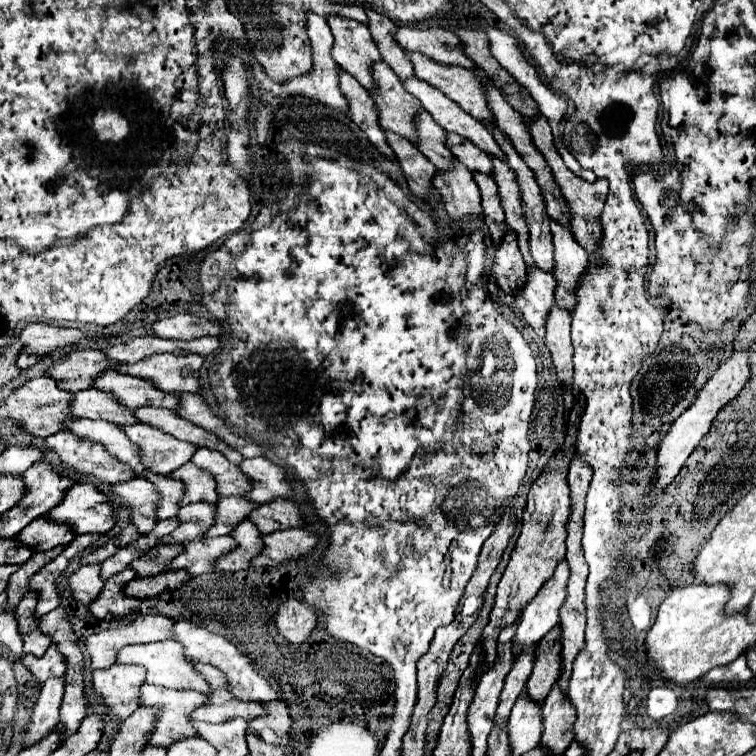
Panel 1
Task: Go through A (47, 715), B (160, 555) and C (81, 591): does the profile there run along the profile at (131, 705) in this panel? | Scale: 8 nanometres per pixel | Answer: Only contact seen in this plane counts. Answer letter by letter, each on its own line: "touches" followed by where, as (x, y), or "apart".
A: apart
B: apart
C: apart

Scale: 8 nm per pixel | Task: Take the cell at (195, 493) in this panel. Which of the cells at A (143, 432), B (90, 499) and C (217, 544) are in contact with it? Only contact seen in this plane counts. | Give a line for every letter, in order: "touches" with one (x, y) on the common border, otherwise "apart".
A: touches (179, 467)
B: apart
C: apart

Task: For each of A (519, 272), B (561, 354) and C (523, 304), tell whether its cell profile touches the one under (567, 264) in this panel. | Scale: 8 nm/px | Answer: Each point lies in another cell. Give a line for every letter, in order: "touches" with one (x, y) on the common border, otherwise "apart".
A: apart
B: touches (564, 309)
C: touches (555, 289)

